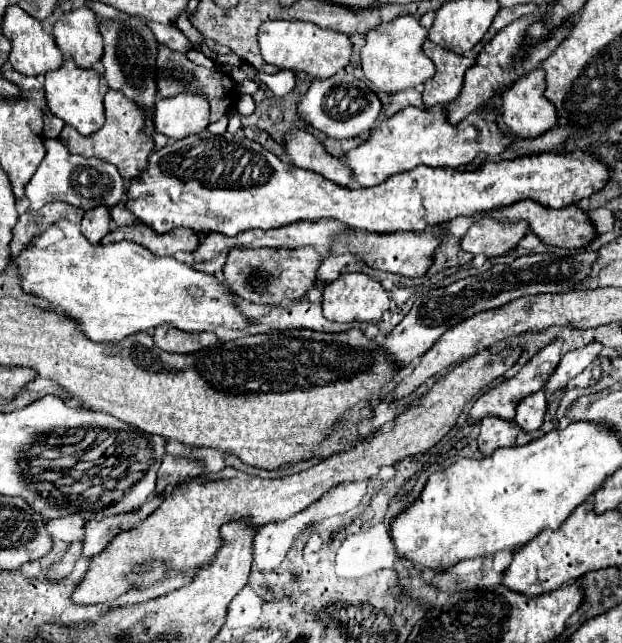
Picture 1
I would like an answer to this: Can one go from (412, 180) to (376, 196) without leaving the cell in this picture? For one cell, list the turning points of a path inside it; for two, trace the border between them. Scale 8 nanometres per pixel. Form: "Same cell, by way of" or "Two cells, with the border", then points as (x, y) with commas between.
Same cell, by way of (393, 195)

